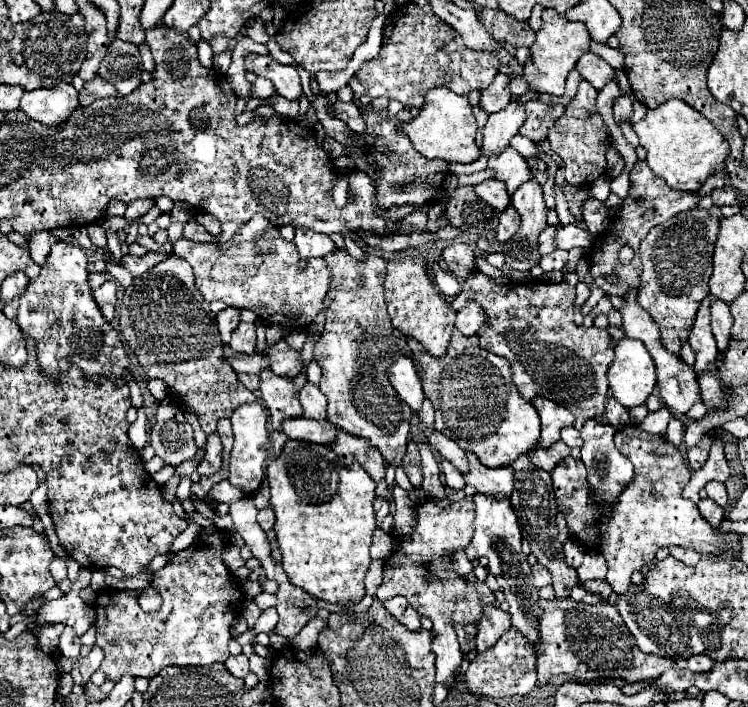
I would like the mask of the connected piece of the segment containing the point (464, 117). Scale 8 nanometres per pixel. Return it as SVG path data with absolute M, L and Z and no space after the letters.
M447 87L431 89L425 97L423 109L417 117L403 125L411 145L427 159L443 159L443 161L459 161L459 163L473 163L479 159L481 151L477 147L477 121L473 117L471 105L465 95L457 95Z

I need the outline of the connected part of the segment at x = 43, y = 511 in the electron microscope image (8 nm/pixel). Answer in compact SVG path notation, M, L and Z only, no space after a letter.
M39 485L33 493L31 493L31 505L35 507L35 511L39 513L39 517L43 519L43 525L45 525L45 531L49 535L53 535L53 523L51 523L51 517L49 517L49 509L47 509L47 485Z

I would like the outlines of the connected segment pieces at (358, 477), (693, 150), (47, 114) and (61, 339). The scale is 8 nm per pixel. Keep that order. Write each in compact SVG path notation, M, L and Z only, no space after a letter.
M293 439L285 443L281 457L269 465L267 475L271 485L271 505L277 517L273 529L283 551L281 563L289 581L327 603L359 603L365 597L363 579L371 563L369 547L375 533L375 481L361 465L341 465L331 449Z
M669 99L657 109L647 109L647 117L633 123L641 145L647 149L651 171L665 179L671 189L697 191L707 177L725 169L729 145L723 135L695 109L679 99Z
M69 83L57 85L55 89L37 89L35 93L25 93L21 101L21 111L25 111L29 119L47 127L63 127L77 107L77 91Z
M57 241L51 245L41 273L29 281L25 293L19 299L17 323L29 337L37 341L39 361L49 377L67 373L67 357L71 357L71 363L77 365L87 377L123 377L125 369L131 367L123 343L117 339L117 331L105 321L105 317L99 313L99 307L95 305L87 277L87 255L81 251L81 247Z

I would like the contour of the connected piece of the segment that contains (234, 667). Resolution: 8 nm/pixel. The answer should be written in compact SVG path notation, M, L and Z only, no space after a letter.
M243 653L241 655L231 655L231 657L227 657L225 667L233 677L245 679L245 675L249 673L249 659Z

